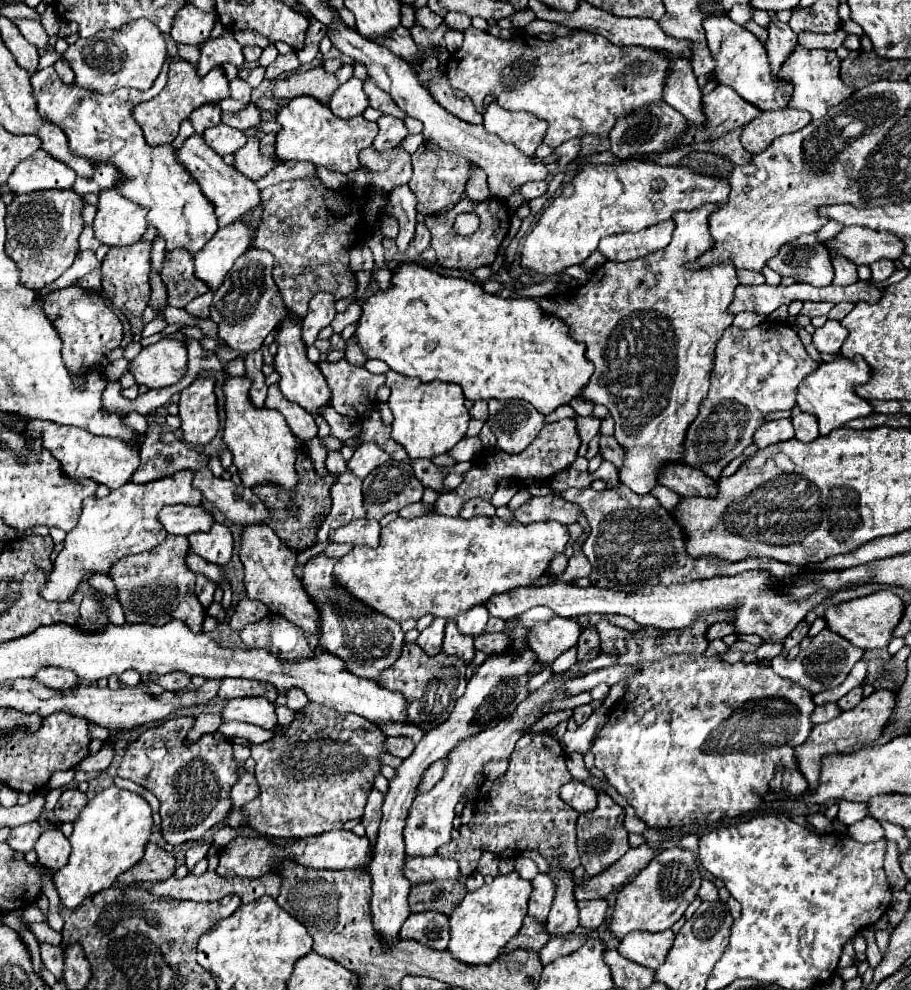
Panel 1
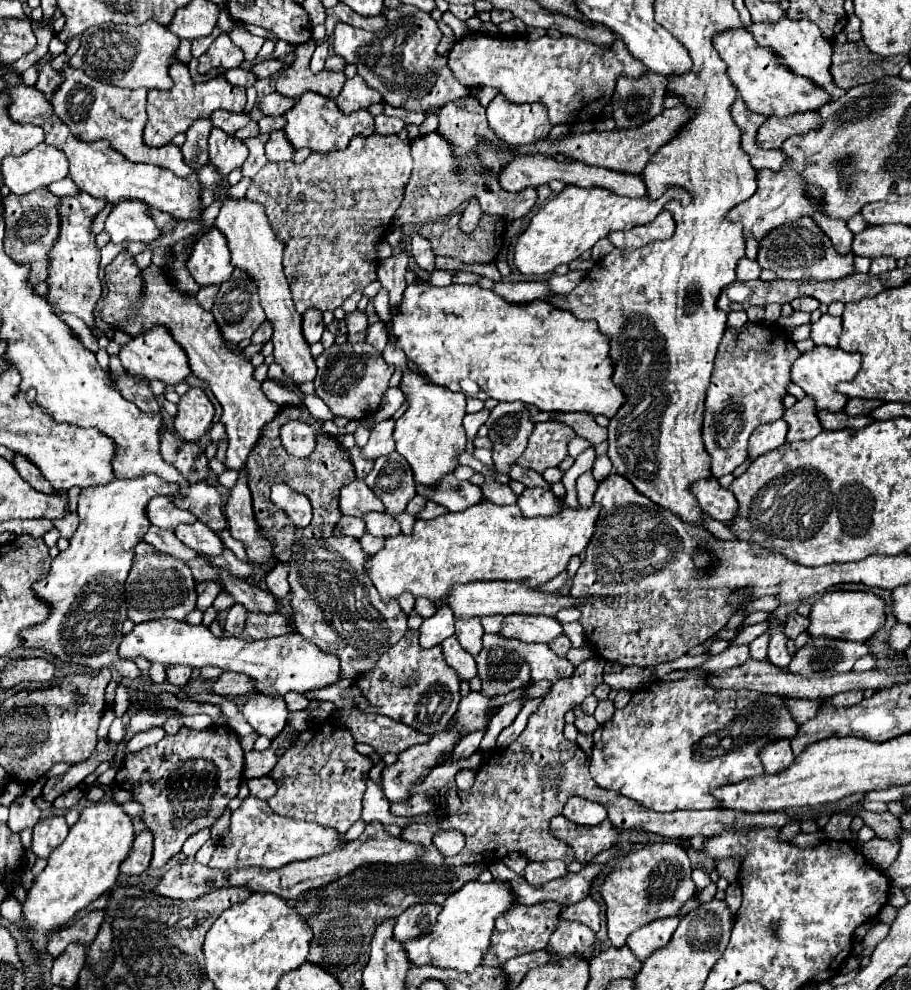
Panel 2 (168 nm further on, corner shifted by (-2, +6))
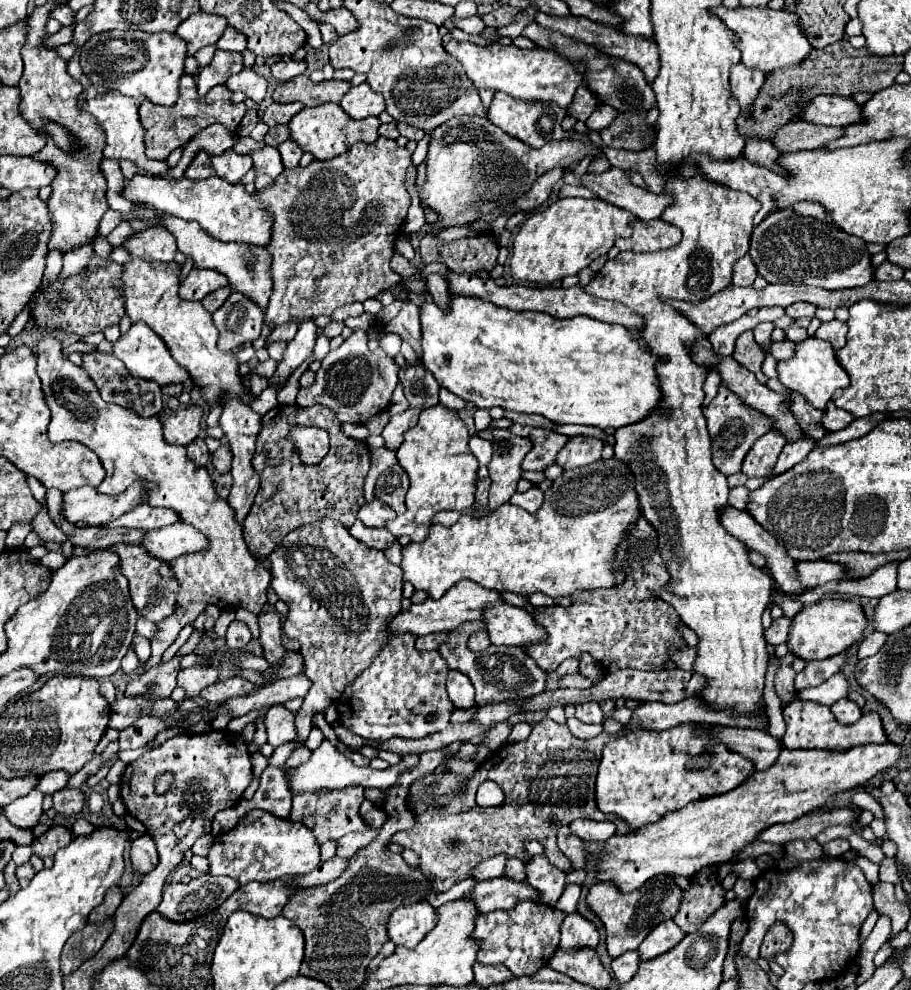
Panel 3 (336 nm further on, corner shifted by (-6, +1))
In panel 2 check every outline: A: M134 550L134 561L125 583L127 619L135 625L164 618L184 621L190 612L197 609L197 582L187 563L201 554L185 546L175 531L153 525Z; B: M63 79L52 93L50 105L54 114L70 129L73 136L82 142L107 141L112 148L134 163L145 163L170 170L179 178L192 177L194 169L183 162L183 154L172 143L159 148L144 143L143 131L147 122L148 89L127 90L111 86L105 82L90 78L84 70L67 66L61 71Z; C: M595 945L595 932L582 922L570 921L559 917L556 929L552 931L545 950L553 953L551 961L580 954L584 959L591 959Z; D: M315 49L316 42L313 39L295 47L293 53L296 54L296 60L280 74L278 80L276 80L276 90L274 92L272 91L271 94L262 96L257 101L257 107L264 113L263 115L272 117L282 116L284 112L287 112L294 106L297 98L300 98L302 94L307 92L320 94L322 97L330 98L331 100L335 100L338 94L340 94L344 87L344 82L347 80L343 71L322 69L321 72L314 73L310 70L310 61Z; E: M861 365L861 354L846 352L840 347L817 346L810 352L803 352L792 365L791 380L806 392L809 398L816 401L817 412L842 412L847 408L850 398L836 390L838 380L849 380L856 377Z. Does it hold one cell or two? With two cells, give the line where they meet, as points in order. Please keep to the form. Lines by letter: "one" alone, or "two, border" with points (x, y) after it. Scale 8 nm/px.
A: two, border (143, 541), (153, 545), (161, 552), (187, 562)
B: one
C: one
D: two, border (274, 91), (285, 95), (296, 99)
E: one

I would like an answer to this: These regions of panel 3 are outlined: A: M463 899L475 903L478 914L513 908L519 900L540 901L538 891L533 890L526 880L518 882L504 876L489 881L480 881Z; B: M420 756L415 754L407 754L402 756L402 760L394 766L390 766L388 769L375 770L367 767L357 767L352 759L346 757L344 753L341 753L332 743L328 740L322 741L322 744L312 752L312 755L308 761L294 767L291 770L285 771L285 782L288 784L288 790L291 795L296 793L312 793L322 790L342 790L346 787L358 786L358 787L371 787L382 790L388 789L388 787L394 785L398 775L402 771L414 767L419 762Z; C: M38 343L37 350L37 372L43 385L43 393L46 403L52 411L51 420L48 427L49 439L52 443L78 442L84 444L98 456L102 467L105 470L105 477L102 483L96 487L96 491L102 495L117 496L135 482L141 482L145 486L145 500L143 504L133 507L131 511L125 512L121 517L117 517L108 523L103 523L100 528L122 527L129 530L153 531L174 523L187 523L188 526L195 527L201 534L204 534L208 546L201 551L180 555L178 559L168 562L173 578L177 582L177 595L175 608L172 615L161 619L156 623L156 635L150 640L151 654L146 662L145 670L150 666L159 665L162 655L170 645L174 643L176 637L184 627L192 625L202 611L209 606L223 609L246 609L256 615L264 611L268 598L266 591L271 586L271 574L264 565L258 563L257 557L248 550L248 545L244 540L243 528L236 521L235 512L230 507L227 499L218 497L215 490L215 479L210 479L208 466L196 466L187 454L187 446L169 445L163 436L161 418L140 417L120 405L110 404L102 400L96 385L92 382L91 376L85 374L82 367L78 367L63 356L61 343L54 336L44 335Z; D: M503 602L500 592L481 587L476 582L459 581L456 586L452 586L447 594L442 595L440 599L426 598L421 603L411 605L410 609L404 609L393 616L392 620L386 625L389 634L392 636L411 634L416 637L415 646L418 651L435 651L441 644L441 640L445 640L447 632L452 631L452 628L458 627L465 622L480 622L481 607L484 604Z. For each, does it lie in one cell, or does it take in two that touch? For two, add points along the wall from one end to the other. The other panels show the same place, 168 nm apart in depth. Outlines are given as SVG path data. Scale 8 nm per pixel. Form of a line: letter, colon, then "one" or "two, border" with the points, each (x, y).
A: one
B: one
C: two, border (143, 504), (170, 508), (180, 521)
D: two, border (446, 632), (437, 631), (416, 637)

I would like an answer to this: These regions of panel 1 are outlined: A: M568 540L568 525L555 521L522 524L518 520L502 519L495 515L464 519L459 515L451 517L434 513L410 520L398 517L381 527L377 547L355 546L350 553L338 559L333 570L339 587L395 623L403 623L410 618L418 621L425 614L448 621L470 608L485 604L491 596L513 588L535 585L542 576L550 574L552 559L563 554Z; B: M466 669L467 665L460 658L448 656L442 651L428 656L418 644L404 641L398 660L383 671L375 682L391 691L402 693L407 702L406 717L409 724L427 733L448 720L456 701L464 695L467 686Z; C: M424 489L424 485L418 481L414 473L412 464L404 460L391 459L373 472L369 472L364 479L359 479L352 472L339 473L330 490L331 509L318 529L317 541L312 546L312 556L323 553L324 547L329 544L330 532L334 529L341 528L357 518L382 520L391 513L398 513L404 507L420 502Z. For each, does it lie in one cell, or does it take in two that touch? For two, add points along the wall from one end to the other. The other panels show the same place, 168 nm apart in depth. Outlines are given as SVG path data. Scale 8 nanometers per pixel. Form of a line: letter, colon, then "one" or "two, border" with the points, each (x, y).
A: one
B: one
C: two, border (363, 479), (360, 489), (367, 516)

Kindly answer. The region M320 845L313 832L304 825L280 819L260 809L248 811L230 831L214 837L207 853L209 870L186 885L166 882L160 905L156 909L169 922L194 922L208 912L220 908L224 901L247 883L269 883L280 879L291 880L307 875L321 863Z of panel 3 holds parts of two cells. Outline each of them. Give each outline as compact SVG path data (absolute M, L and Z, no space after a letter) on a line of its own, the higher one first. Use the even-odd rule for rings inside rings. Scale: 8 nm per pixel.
M252 809L238 821L236 827L214 837L207 853L208 873L213 876L226 876L235 879L239 886L251 882L262 884L275 882L280 879L290 881L291 878L296 876L311 873L321 863L320 851L320 845L313 836L313 832L308 830L308 827L294 821L277 818L260 809Z
M206 872L197 879L192 879L186 885L181 882L166 882L164 885L160 905L156 909L160 916L169 922L185 923L194 922L196 919L207 915L208 912L220 908L224 901L238 890L239 883L226 876L213 876Z

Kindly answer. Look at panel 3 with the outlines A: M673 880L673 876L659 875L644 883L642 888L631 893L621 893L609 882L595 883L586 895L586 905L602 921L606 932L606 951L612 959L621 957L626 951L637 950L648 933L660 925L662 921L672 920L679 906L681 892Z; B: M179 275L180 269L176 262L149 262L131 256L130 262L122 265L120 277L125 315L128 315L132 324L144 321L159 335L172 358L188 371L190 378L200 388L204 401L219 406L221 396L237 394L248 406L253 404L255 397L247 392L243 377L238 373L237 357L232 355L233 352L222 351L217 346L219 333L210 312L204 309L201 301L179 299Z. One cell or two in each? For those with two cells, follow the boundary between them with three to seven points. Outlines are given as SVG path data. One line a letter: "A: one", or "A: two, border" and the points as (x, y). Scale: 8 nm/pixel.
A: one
B: one

